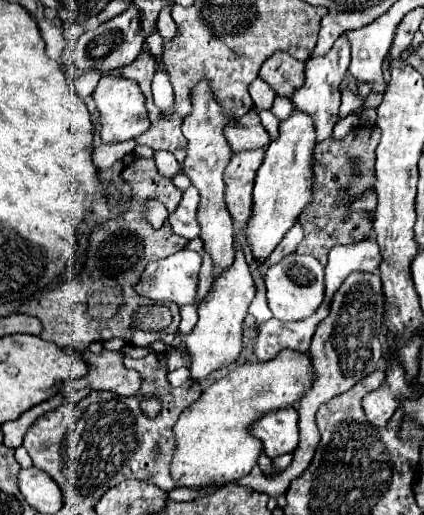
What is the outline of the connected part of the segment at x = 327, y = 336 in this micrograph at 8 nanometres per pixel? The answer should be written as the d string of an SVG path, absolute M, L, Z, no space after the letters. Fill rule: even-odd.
M354 272L346 282L340 286L340 290L334 294L330 314L318 324L316 334L312 338L310 346L310 356L312 356L312 366L316 366L316 384L312 384L312 390L304 394L300 400L300 442L296 446L294 460L292 464L282 470L274 478L264 478L258 466L250 470L248 476L240 478L240 484L248 484L258 492L264 492L268 496L282 496L286 494L290 482L298 478L312 462L316 444L320 442L320 434L314 422L316 410L320 404L328 402L330 398L350 390L360 378L372 374L378 368L378 362L382 362L382 316L384 316L384 294L382 294L382 284L378 272Z

